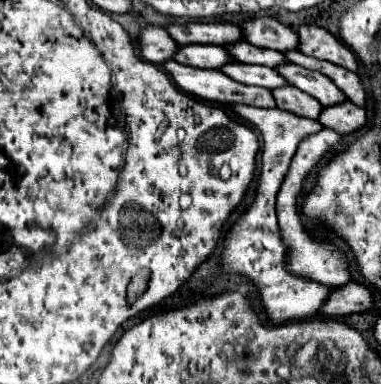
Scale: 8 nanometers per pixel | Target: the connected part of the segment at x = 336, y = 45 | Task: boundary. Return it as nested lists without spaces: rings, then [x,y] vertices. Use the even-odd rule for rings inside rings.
[[[301,25],[297,29],[297,37],[299,37],[297,47],[303,55],[325,59],[349,71],[357,71],[357,65],[353,65],[357,63],[353,51],[347,45],[343,45],[339,39],[335,39],[329,31],[315,25]]]

